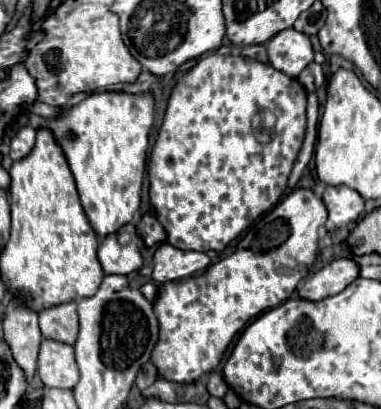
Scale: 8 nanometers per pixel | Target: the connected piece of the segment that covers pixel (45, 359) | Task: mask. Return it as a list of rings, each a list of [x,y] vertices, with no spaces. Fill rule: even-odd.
[[[43,339],[37,375],[45,387],[73,389],[75,383],[79,381],[79,369],[73,357],[73,347],[59,345],[59,341]]]

